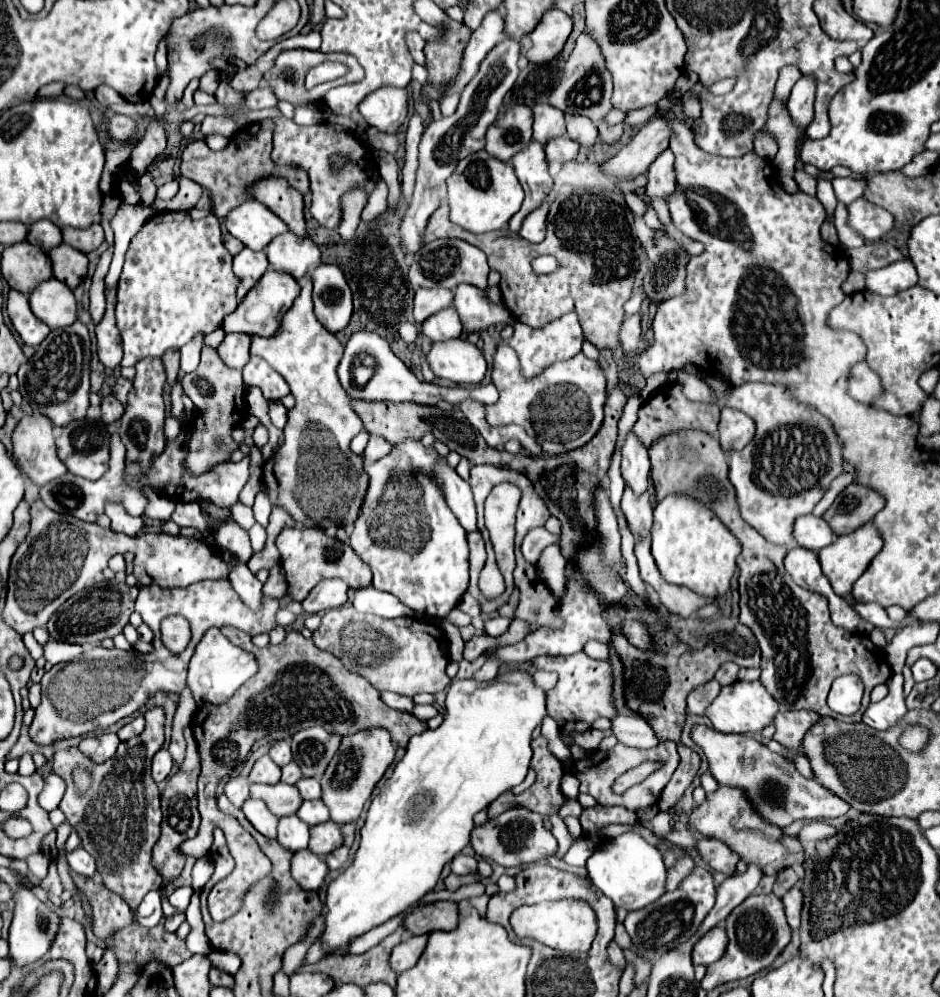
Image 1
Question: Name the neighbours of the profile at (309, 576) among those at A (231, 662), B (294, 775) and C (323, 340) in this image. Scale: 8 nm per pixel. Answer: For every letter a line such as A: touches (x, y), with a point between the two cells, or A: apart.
A: apart
B: apart
C: touches (310, 523)

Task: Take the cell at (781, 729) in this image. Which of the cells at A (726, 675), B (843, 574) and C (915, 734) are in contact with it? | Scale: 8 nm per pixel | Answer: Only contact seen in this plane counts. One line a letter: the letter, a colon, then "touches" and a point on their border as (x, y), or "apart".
A: apart
B: apart
C: apart

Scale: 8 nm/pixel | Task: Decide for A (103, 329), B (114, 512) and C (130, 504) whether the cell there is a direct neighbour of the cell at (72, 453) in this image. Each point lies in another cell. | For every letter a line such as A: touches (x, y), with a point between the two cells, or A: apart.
A: apart
B: apart
C: touches (104, 473)

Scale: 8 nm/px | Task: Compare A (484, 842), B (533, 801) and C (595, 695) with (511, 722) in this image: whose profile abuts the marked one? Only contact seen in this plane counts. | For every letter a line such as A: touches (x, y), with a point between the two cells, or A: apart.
A: touches (470, 833)
B: touches (531, 752)
C: touches (545, 703)

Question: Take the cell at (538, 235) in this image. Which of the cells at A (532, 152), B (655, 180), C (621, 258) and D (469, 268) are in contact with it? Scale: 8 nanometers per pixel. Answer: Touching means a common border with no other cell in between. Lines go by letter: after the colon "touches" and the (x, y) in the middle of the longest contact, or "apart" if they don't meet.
A: touches (528, 214)
B: apart
C: touches (545, 230)
D: apart

